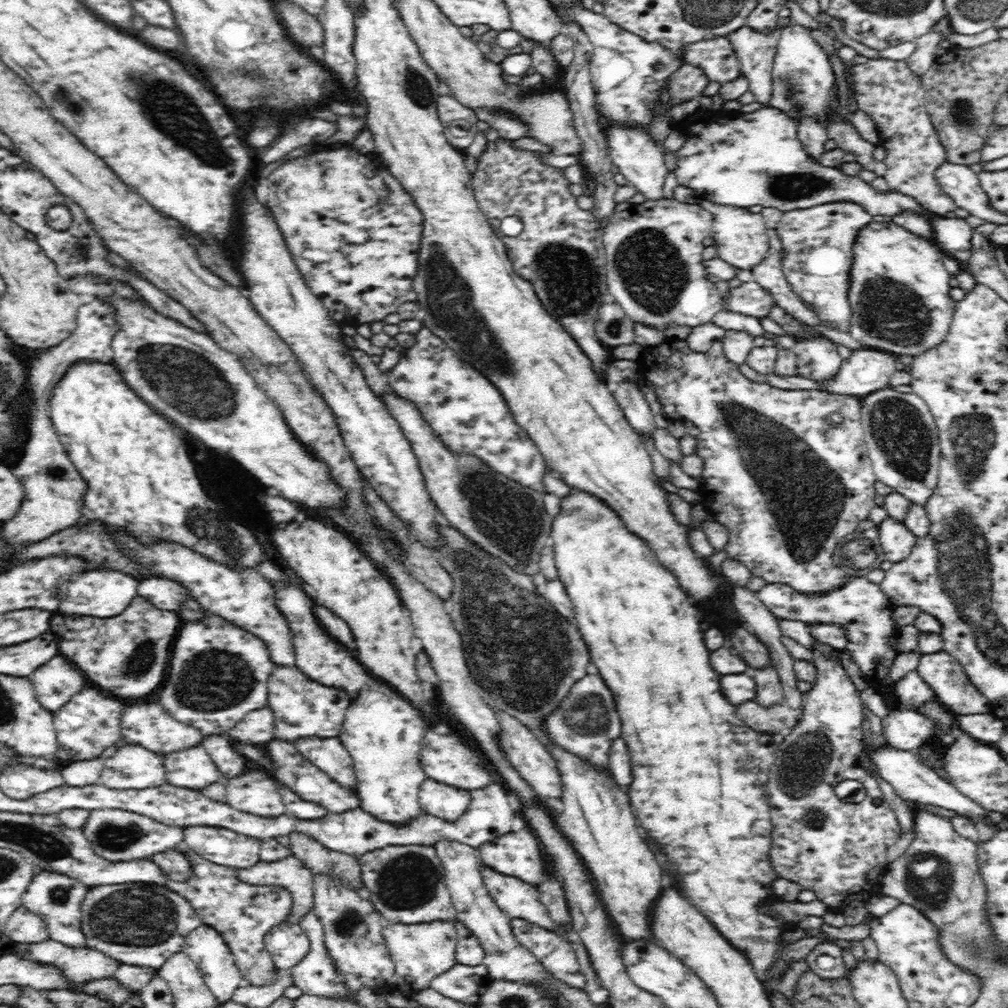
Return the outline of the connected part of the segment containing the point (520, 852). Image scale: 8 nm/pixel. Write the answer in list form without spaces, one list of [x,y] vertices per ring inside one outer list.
[[[528,828],[520,830],[520,832],[510,832],[510,834],[504,834],[492,841],[487,841],[486,844],[482,844],[478,848],[478,855],[483,866],[490,867],[490,869],[503,875],[516,876],[516,878],[524,880],[526,884],[534,887],[546,878],[546,874],[548,874],[546,870],[550,870],[544,864],[544,854],[540,850],[538,838]]]

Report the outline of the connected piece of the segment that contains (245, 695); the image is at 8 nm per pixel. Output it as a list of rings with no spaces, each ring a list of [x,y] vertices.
[[[208,611],[204,618],[184,624],[173,646],[174,650],[168,660],[167,676],[159,690],[160,704],[176,720],[196,726],[204,736],[222,735],[234,728],[246,713],[268,706],[267,684],[276,664],[270,659],[266,643],[256,635]]]

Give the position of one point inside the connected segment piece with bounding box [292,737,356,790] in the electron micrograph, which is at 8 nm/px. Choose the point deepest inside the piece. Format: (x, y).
(328, 754)

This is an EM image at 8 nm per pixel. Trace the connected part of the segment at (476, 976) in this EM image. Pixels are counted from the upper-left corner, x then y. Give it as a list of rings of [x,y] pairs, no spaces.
[[[456,964],[444,974],[433,978],[430,987],[446,998],[476,1007],[491,981],[484,965]]]

